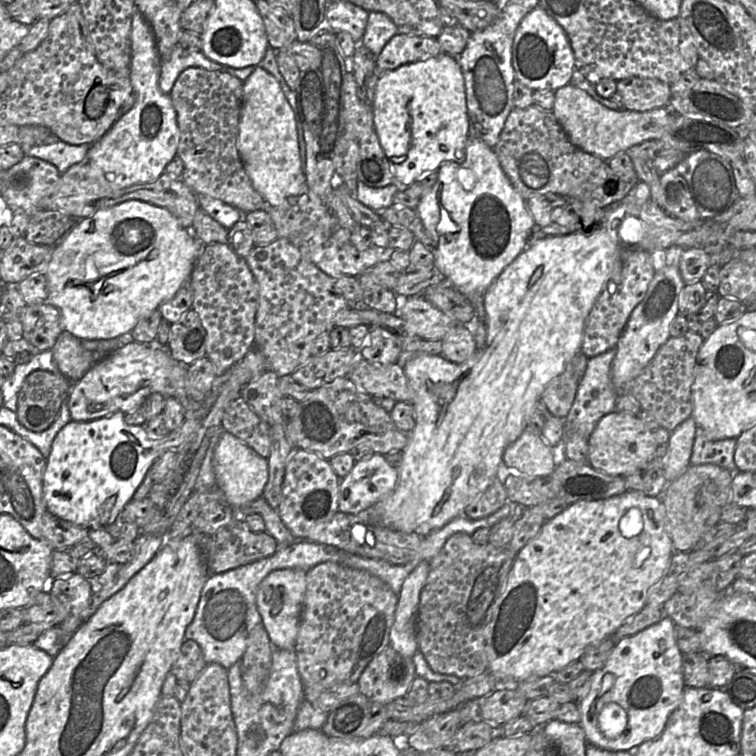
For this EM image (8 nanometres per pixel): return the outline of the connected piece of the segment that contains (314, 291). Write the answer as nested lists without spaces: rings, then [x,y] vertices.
[[[278,237],[269,244],[255,245],[245,260],[259,285],[254,346],[264,356],[267,370],[275,372],[279,377],[291,375],[312,356],[311,348],[314,340],[335,326],[336,314],[351,305],[335,292],[335,279],[307,259],[286,238]]]

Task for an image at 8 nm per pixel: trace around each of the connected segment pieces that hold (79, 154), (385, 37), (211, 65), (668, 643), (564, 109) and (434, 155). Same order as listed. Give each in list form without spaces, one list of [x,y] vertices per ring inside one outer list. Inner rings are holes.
[[[56,141],[47,145],[34,146],[24,151],[25,156],[35,157],[54,165],[60,174],[66,172],[87,157],[90,145],[70,145]]]
[[[370,11],[362,43],[374,57],[377,57],[396,34],[398,29],[389,16],[383,12]]]
[[[177,44],[169,59],[161,62],[159,89],[164,95],[169,95],[177,78],[187,68],[204,68],[208,71],[225,72],[244,82],[257,67],[257,65],[252,65],[245,68],[232,68],[221,65],[208,59],[202,51],[183,55],[181,48]]]
[[[663,615],[659,622],[616,642],[603,667],[593,672],[591,684],[585,696],[581,700],[576,700],[579,702],[581,712],[579,725],[585,733],[587,743],[608,751],[615,752],[634,750],[633,752],[635,752],[642,743],[651,741],[660,736],[666,728],[672,712],[681,702],[683,692],[686,687],[683,676],[682,656],[683,654],[679,650],[675,640],[675,624],[666,615]]]
[[[572,84],[554,92],[552,113],[574,146],[605,161],[631,146],[651,139],[661,139],[678,116],[668,105],[646,112],[611,110]]]
[[[441,54],[382,72],[372,111],[374,130],[398,190],[438,171],[443,162],[465,160],[469,120],[464,78],[454,56]]]

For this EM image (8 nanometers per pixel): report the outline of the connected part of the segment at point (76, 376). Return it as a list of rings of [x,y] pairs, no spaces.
[[[62,331],[51,351],[60,373],[72,383],[79,381],[95,363],[107,355],[85,349],[83,342],[68,331]]]

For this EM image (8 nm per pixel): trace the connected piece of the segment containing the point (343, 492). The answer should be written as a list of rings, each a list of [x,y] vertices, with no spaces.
[[[374,453],[356,461],[339,483],[339,510],[358,514],[389,496],[395,489],[398,471],[384,455]]]

